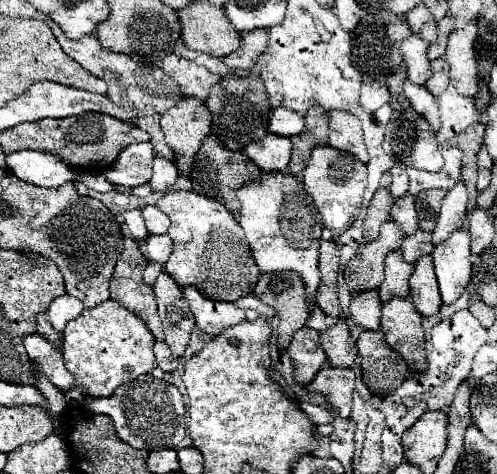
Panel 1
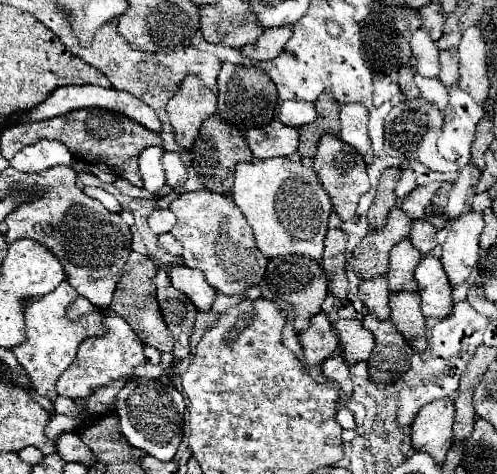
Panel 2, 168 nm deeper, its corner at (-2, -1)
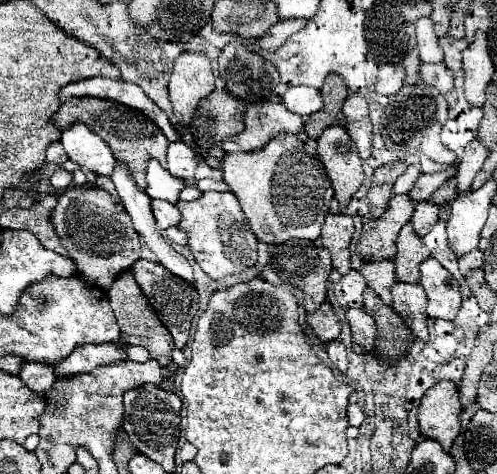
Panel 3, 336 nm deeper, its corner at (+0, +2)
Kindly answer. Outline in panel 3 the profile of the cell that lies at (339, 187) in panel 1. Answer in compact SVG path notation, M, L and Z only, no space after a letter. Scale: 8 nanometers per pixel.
M345 126L328 127L318 137L316 153L326 167L338 203L346 207L354 197L354 193L360 189L364 181L364 173L362 173L362 159L358 155L358 149L354 147L354 141L346 133Z

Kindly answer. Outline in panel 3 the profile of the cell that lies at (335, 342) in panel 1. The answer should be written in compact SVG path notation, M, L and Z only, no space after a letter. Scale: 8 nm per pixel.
M348 309L346 323L352 331L352 349L356 353L368 353L374 347L376 325L374 319L364 309Z

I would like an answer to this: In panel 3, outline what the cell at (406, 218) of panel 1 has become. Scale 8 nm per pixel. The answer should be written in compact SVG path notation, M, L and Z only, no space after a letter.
M448 167L444 169L442 173L434 173L434 175L420 175L412 187L412 191L408 193L408 197L414 201L414 203L420 203L420 201L428 201L430 195L450 177L456 175L456 167Z

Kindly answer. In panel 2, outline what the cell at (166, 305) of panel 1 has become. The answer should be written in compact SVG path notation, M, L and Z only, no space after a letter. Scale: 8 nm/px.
M158 270L156 274L156 300L160 304L162 318L174 336L174 356L182 360L190 354L188 344L198 310L184 294L174 290L164 270Z

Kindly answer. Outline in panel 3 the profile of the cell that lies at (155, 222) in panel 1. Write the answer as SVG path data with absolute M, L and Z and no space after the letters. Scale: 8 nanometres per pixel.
M152 201L152 211L154 211L156 225L158 225L160 229L168 229L170 225L178 225L178 223L180 223L180 211L178 211L176 205L172 205L172 203Z

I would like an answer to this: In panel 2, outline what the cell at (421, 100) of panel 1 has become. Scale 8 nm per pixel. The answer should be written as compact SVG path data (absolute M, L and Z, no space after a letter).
M416 74L414 80L416 80L416 86L420 88L422 98L432 102L438 110L444 110L448 106L448 88L444 88L444 84L438 82L438 78L424 78Z

